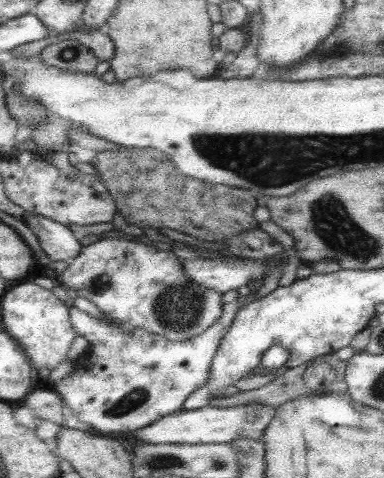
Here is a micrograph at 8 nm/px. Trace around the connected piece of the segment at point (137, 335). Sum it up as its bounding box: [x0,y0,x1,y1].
[52,302,239,438]

